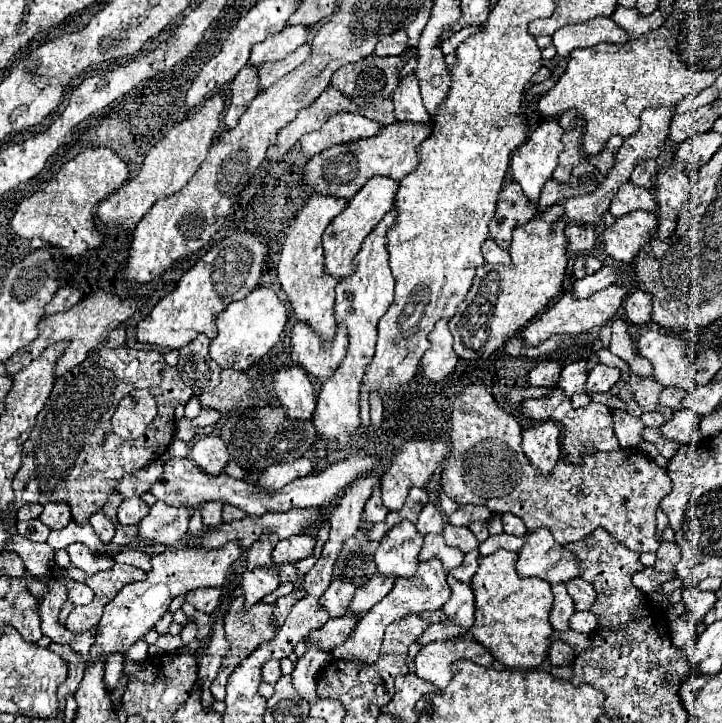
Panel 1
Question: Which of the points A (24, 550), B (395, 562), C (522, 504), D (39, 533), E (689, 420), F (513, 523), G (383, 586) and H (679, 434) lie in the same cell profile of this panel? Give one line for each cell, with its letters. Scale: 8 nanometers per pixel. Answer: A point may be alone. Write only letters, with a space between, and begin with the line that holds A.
A
B
C
D
E H
F
G

